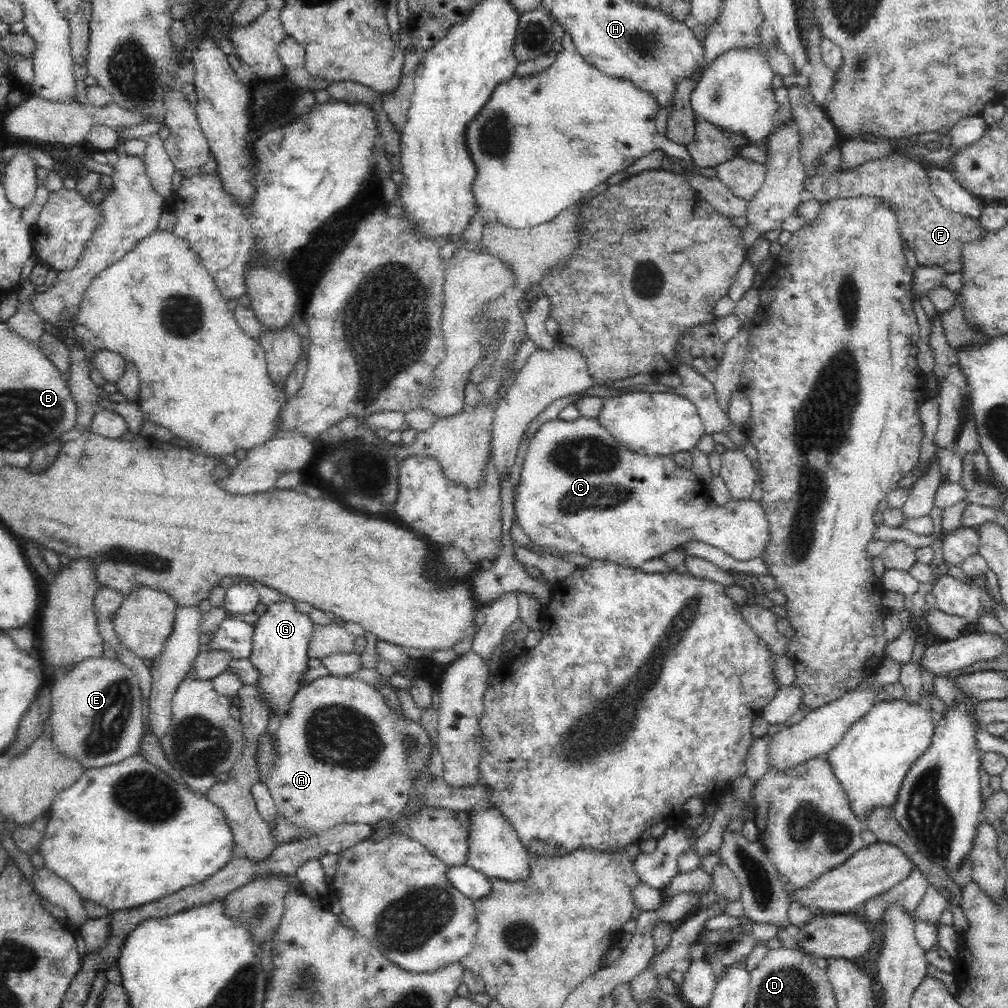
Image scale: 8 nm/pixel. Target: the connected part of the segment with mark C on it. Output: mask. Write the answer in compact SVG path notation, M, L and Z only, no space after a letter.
M581 416L572 421L558 418L541 425L528 447L528 453L526 454L517 485L516 495L513 496L515 522L524 531L526 538L532 543L532 547L540 547L536 555L547 556L549 554L560 557L564 554L580 553L592 559L592 561L608 560L625 568L640 568L648 560L660 559L666 552L676 550L681 546L684 547L687 542L696 540L720 548L726 554L730 554L732 558L744 562L761 556L771 533L769 520L766 518L765 510L762 509L759 502L754 502L754 500L750 499L732 500L723 506L714 505L711 501L709 487L705 483L699 482L698 477L692 473L692 470L676 464L670 455L639 455L628 450L627 447L622 447L610 435L610 432L600 426L596 418L589 419Z

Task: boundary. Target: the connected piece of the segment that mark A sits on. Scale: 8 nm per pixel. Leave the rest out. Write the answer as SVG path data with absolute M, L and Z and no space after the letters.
M329 674L313 680L298 688L290 704L289 713L282 716L275 732L278 754L267 780L275 807L286 821L312 836L339 824L374 825L380 820L388 820L393 832L413 837L448 867L464 864L468 850L467 829L455 811L423 806L418 812L406 812L408 800L414 796L414 781L428 769L435 746L419 721L392 711L376 686L352 676Z

